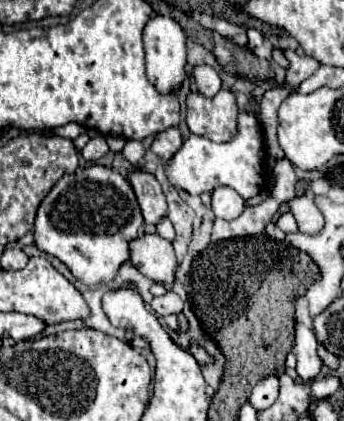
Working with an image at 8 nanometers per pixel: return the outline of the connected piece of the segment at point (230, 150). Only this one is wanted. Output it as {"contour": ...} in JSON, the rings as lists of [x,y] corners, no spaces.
{"contour":[[[240,110],[238,112],[238,128],[236,136],[228,142],[212,142],[204,136],[190,134],[182,148],[174,154],[174,158],[166,164],[166,176],[176,186],[186,190],[188,194],[212,192],[218,186],[234,188],[242,198],[250,198],[258,194],[264,186],[264,138],[262,128],[254,112]]]}

